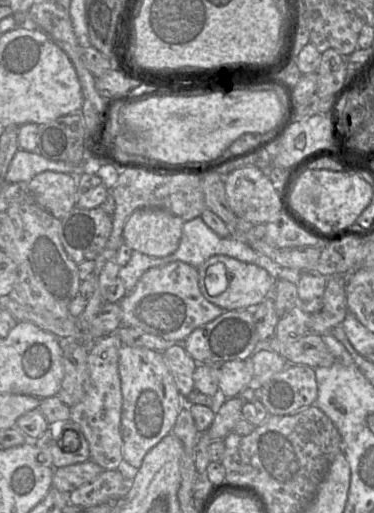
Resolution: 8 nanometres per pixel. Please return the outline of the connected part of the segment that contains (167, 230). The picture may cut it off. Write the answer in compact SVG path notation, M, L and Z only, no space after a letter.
M159 208L135 210L123 229L123 241L134 251L152 257L172 254L179 245L184 221Z

